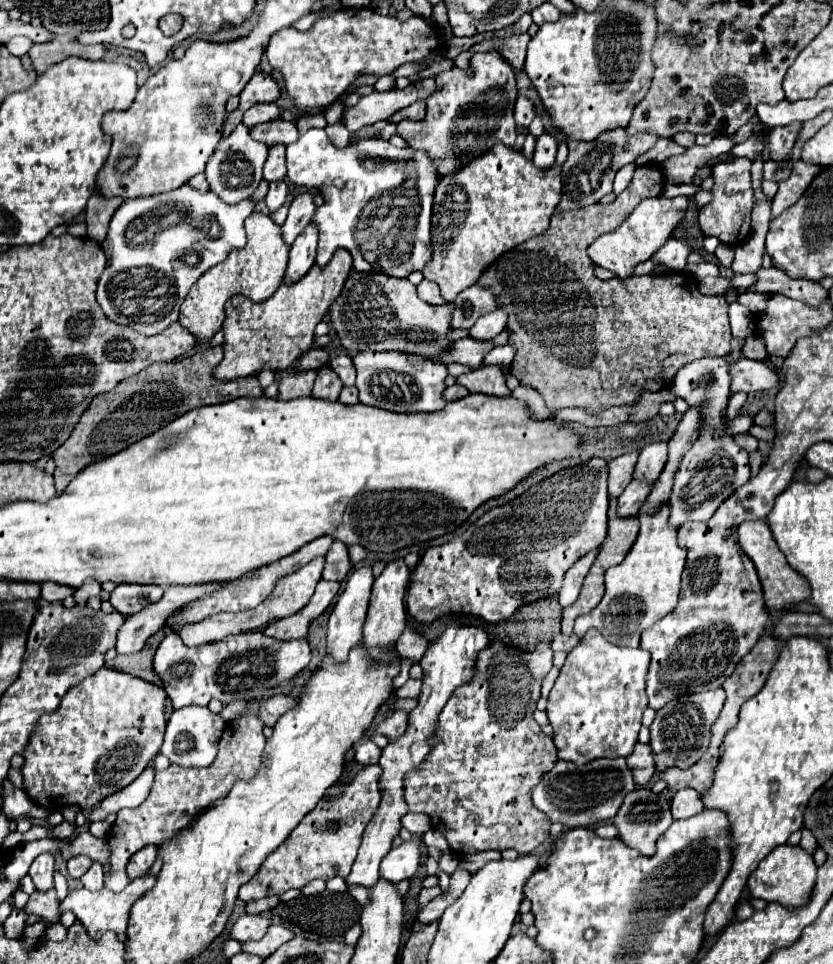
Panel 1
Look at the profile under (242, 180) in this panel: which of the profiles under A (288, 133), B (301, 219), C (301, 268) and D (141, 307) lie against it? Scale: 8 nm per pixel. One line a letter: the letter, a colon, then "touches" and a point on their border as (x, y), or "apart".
A: touches (256, 139)
B: apart
C: apart
D: touches (226, 201)

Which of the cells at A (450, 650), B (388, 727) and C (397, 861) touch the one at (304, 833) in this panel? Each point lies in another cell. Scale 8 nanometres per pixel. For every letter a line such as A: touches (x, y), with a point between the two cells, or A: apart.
A: touches (362, 835)
B: apart
C: apart

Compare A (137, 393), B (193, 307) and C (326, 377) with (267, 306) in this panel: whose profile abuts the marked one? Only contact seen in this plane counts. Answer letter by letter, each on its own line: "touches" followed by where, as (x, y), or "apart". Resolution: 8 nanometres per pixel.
A: touches (228, 379)
B: touches (249, 299)
C: apart

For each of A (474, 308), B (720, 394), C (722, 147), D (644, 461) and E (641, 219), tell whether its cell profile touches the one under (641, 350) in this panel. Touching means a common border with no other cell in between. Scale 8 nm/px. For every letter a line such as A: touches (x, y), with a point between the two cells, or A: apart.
A: touches (491, 293)
B: touches (691, 361)
C: touches (662, 173)
D: apart
E: touches (616, 227)

